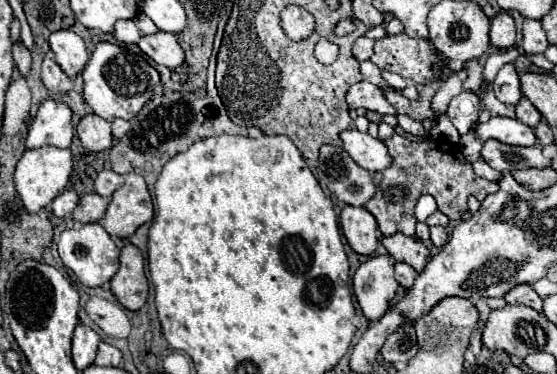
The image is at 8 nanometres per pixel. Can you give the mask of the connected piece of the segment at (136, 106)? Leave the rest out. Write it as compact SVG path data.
M112 42L96 44L82 72L82 80L82 96L86 104L94 110L94 114L102 116L108 122L114 122L114 118L132 120L142 110L142 106L154 96L154 86L160 84L158 72L148 64L142 54L134 54Z

